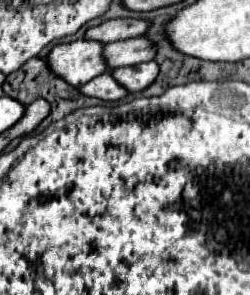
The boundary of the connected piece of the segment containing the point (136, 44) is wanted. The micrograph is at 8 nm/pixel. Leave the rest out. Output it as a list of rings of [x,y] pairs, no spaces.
[[[136,36],[120,42],[110,42],[104,46],[104,58],[108,60],[110,70],[118,66],[136,66],[142,62],[154,60],[158,48],[146,38],[146,36]]]

